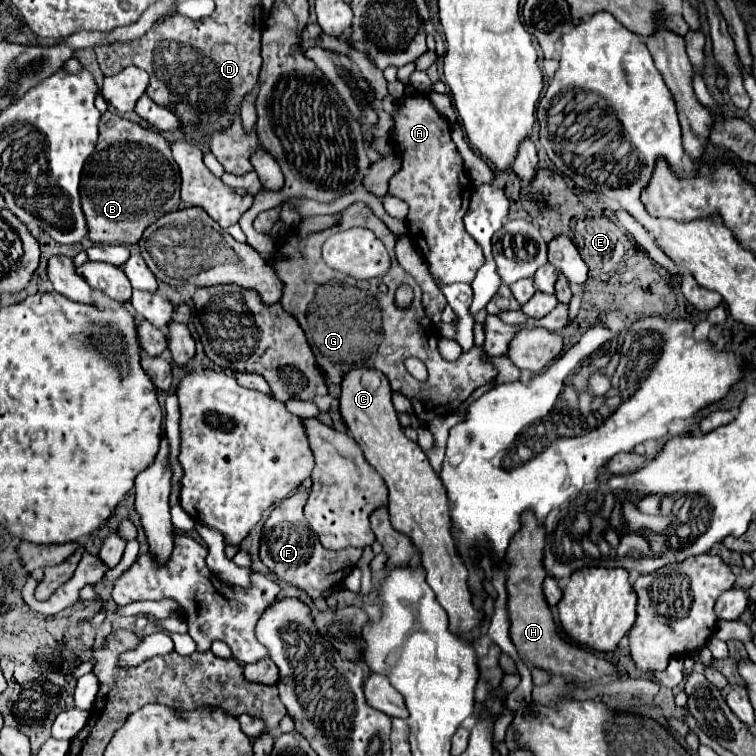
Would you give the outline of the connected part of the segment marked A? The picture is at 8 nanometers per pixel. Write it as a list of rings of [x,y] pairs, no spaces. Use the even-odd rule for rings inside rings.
[[[414,93],[414,97],[404,97],[402,99],[402,105],[400,105],[398,113],[394,115],[394,135],[392,135],[392,139],[398,145],[398,151],[402,155],[402,169],[396,175],[392,175],[388,195],[398,197],[398,199],[402,199],[410,205],[408,231],[410,231],[412,241],[416,243],[416,247],[420,249],[424,259],[428,261],[430,271],[442,283],[456,283],[456,281],[472,283],[474,277],[476,277],[476,271],[484,263],[484,255],[482,255],[480,245],[466,233],[466,229],[462,225],[462,217],[466,215],[470,195],[464,189],[464,177],[462,175],[466,175],[466,171],[464,171],[464,165],[462,165],[462,157],[458,155],[456,145],[450,137],[448,121],[434,109],[434,105],[430,103],[430,99],[426,95],[416,95]]]

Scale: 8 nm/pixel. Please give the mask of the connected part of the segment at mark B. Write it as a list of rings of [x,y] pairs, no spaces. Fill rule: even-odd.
[[[106,111],[100,121],[100,139],[96,145],[96,153],[92,153],[84,165],[80,193],[82,193],[82,211],[86,213],[86,221],[90,225],[90,241],[92,243],[124,243],[134,245],[142,239],[146,227],[162,217],[164,213],[176,211],[180,207],[178,197],[178,165],[172,159],[170,145],[166,139],[152,129],[144,129],[120,115]]]

